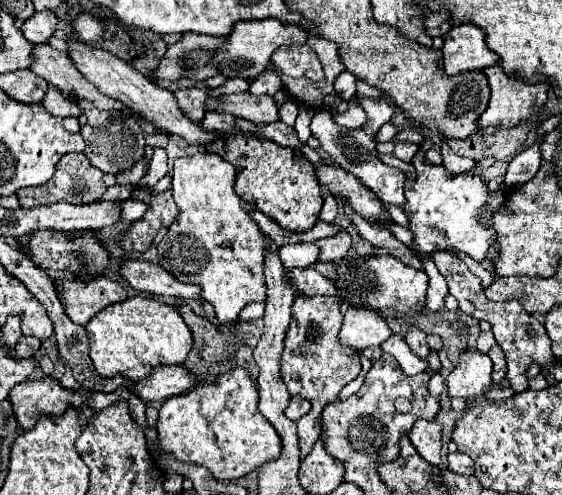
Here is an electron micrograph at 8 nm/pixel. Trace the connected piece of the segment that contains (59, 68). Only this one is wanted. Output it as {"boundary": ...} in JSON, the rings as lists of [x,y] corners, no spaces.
{"boundary":[[[37,44],[31,52],[33,64],[31,70],[45,78],[49,84],[57,86],[63,94],[75,94],[77,98],[91,100],[101,110],[123,110],[121,102],[115,102],[113,98],[101,94],[89,80],[85,80],[77,68],[73,66],[71,58],[65,52],[59,52],[51,48],[49,44]]]}

